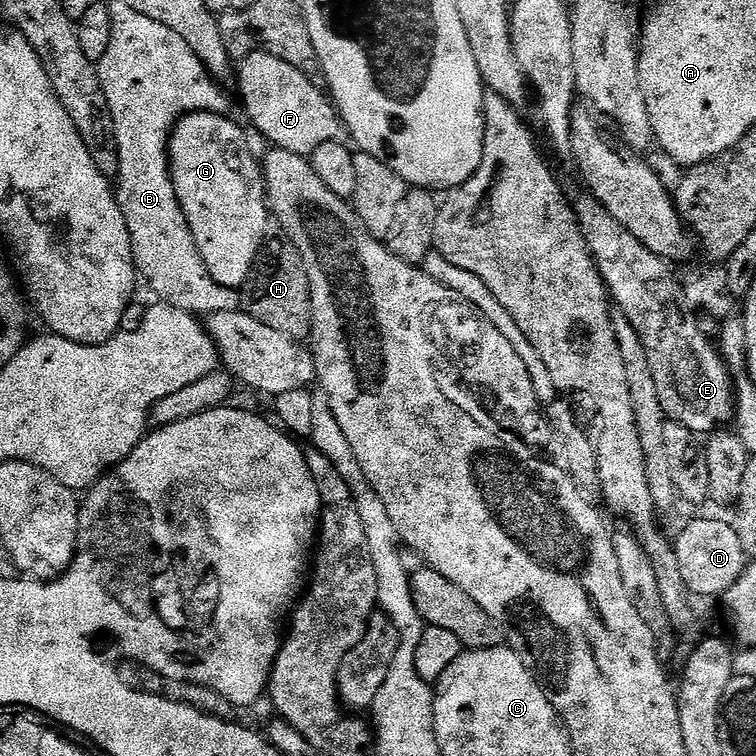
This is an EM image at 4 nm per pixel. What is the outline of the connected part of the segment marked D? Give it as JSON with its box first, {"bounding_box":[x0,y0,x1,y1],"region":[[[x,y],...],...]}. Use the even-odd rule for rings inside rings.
{"bounding_box":[674,520,746,598],"region":[[[692,520],[681,530],[680,537],[675,537],[674,547],[682,578],[697,598],[723,597],[724,592],[738,582],[746,567],[744,547],[729,521],[727,524],[724,520]]]}

